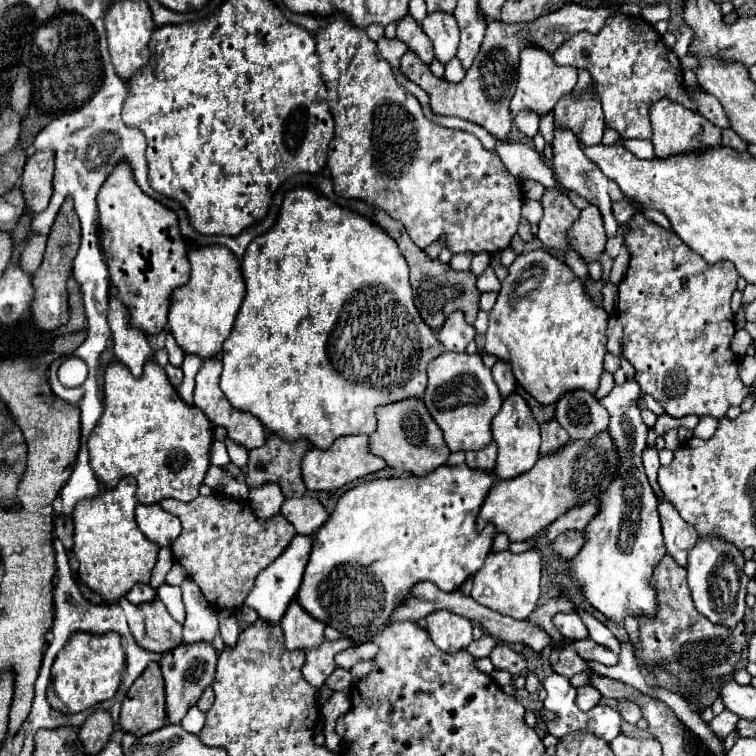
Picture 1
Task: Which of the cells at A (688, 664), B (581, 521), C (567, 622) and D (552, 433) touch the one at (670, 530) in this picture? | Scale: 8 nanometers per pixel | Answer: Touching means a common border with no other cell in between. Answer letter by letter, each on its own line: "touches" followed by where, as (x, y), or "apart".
A: touches (675, 559)
B: apart
C: apart
D: apart

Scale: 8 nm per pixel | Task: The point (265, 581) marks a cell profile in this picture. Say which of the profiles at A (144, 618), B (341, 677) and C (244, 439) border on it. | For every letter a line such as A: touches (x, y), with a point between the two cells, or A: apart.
A: apart
B: apart
C: apart

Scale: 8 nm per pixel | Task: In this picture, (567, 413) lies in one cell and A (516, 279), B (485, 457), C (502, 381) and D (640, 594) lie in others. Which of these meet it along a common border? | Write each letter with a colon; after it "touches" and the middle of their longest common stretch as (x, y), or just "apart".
A: touches (574, 389)
B: apart
C: apart
D: touches (606, 411)

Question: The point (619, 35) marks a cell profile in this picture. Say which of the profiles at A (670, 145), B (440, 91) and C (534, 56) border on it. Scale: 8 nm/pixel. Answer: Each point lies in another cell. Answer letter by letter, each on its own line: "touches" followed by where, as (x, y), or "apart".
A: touches (672, 101)
B: touches (589, 31)
C: touches (563, 65)

